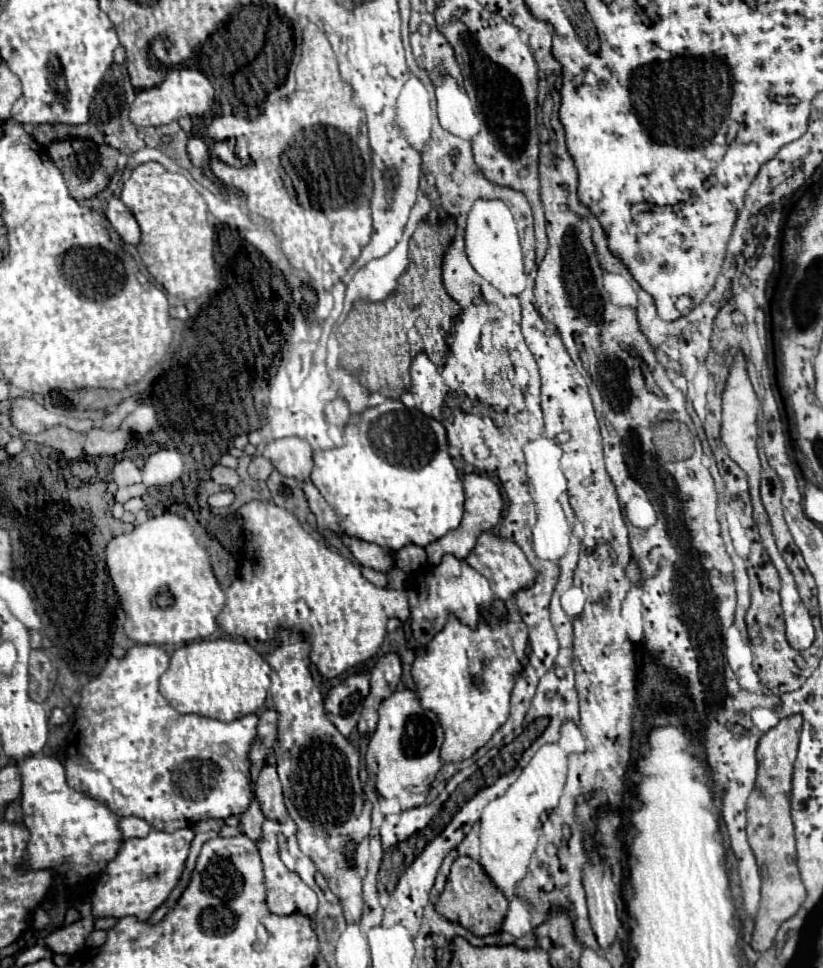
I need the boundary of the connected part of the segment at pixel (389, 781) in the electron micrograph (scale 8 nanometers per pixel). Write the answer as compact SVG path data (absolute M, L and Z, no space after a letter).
M396 690L378 708L378 728L372 734L366 750L366 768L376 784L376 792L390 800L398 798L402 810L424 804L426 796L418 794L418 788L430 784L442 766L440 746L442 728L434 712L420 706L418 694L414 690Z

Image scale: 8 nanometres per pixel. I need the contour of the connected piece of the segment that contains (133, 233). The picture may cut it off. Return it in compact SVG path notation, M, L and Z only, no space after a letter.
M112 198L108 202L108 212L106 212L112 228L120 234L120 238L126 244L138 244L140 242L140 226L136 222L136 218L132 216L130 208L120 200L120 198Z

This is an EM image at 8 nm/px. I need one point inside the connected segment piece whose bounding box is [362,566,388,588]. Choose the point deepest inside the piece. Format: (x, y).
(378, 578)

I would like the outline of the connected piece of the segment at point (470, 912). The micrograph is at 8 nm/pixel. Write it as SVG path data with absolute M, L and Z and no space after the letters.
M458 856L452 862L450 876L448 876L444 892L440 894L440 898L436 902L436 910L444 918L462 924L472 934L476 934L476 936L488 936L488 934L494 934L494 932L500 930L502 920L506 916L506 910L508 910L508 898L486 876L486 872L482 870L482 866L480 866L478 860L472 860L468 856Z

